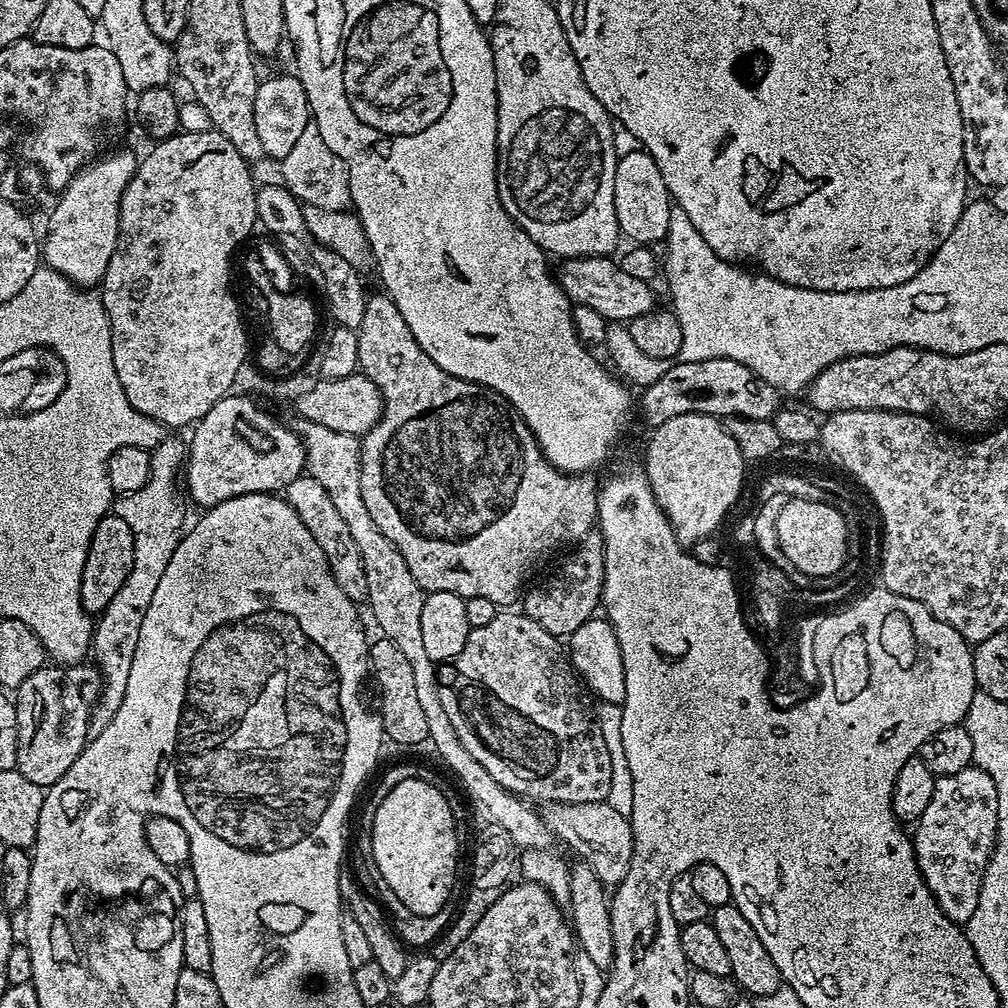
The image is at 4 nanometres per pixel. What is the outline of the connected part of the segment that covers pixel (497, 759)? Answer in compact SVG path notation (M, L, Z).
M504 610L494 618L494 622L486 626L478 626L471 629L468 634L466 646L462 646L462 654L458 654L450 661L441 663L436 669L436 685L438 686L438 698L442 698L442 706L454 726L454 734L486 766L486 771L494 782L498 782L507 792L515 793L529 801L540 800L550 804L577 804L578 802L605 802L610 794L610 754L606 750L606 742L602 738L600 723L596 720L593 709L588 709L584 701L585 689L582 687L581 677L572 666L571 659L565 645L554 634L542 630L538 622L534 622L525 616L520 610Z

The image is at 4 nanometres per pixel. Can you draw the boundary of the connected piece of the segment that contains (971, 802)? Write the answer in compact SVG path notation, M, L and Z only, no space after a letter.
M969 766L958 774L937 776L930 806L922 810L915 825L912 845L930 894L950 922L964 926L978 910L978 894L986 874L988 859L996 847L998 830L998 790L986 770Z

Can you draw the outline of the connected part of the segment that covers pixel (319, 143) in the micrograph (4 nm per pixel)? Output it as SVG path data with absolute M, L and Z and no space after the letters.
M310 120L306 129L302 130L297 144L280 162L281 179L300 203L307 207L324 210L347 211L351 205L348 166L340 156L330 150L330 146L322 139L315 121Z

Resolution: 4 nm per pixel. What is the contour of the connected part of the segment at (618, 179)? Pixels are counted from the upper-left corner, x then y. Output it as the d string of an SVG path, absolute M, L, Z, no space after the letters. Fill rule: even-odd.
M643 150L619 157L614 170L614 214L618 218L621 237L628 236L633 245L652 246L663 241L670 226L670 210L674 201L668 194L668 187L658 170L658 162Z

